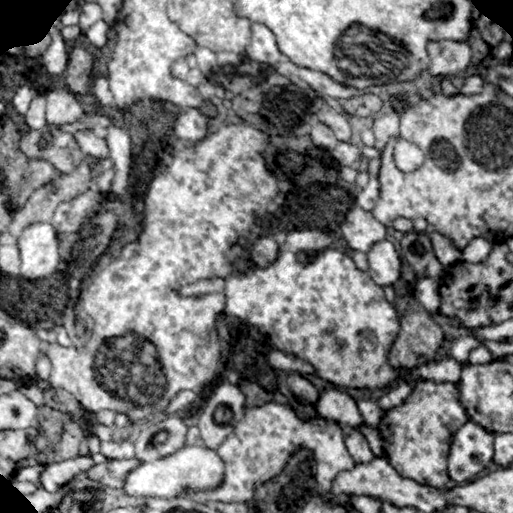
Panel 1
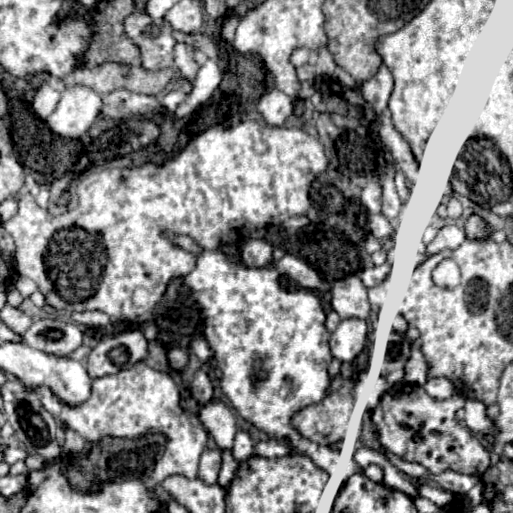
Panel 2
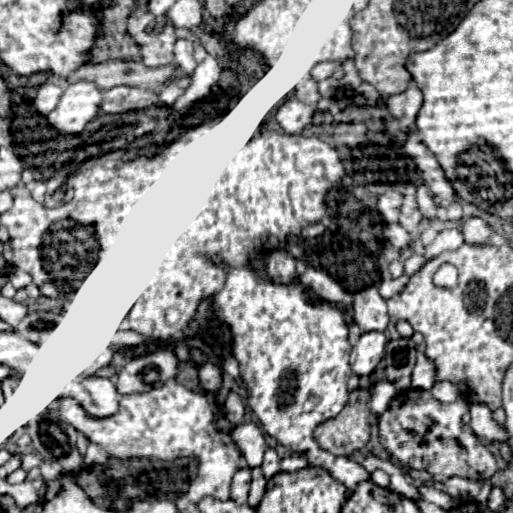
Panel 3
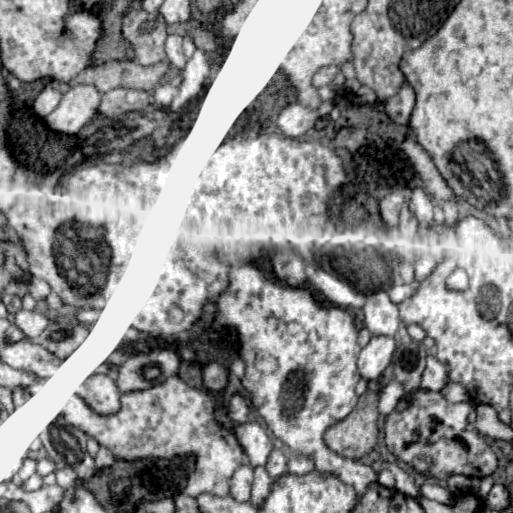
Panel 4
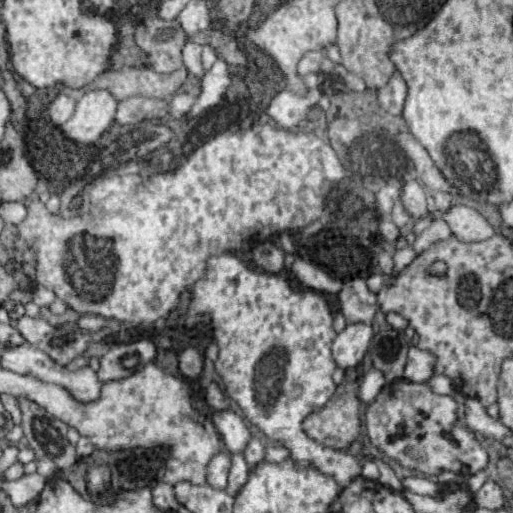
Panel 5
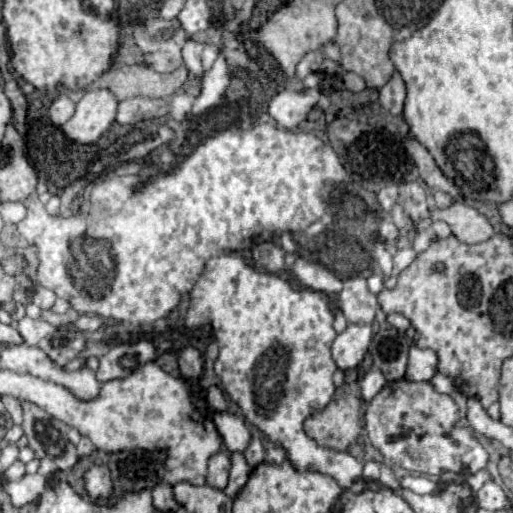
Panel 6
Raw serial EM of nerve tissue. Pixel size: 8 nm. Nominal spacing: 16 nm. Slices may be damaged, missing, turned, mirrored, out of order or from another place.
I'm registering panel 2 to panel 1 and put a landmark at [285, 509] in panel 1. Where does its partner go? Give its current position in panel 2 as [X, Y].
[114, 469]

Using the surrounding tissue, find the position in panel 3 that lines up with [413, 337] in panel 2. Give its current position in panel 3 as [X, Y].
[417, 342]

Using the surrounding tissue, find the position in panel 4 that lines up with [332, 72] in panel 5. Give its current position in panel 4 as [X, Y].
[345, 85]

